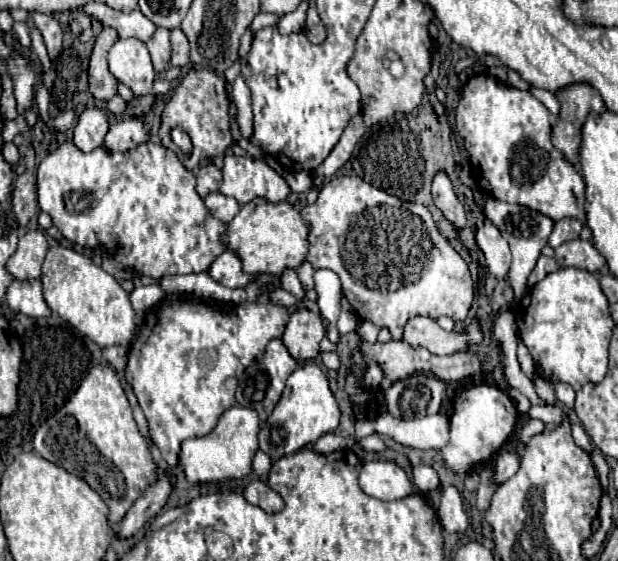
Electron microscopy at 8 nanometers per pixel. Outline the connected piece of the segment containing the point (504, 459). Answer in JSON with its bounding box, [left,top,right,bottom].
[494,450,520,484]

